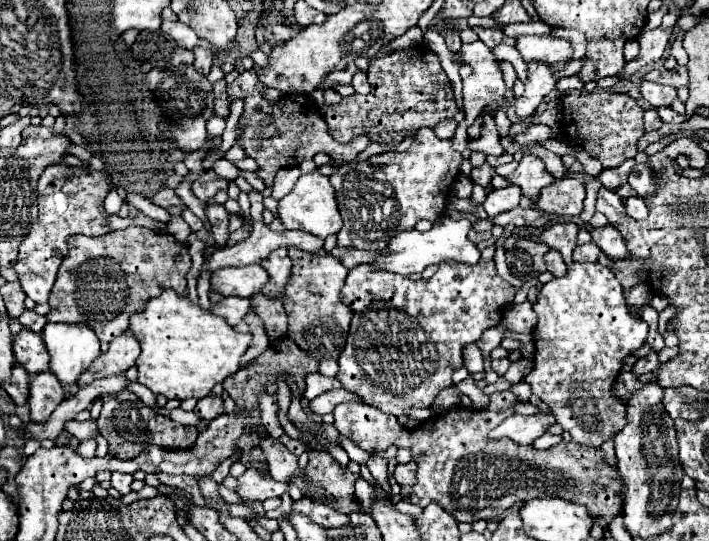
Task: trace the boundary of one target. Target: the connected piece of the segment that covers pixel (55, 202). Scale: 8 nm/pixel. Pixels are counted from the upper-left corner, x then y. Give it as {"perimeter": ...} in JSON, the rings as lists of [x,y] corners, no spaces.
{"perimeter":[[[50,164],[38,180],[40,216],[30,234],[20,244],[20,254],[14,264],[20,286],[36,304],[48,302],[62,258],[66,256],[66,240],[72,234],[104,236],[110,232],[106,222],[110,214],[104,210],[104,198],[110,192],[110,174],[106,170],[82,170],[66,164]]]}

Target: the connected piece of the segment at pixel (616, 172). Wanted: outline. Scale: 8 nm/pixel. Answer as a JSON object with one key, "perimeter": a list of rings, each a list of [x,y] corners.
{"perimeter":[[[626,160],[626,164],[620,164],[614,170],[602,170],[598,180],[600,180],[602,186],[606,186],[610,190],[616,190],[616,188],[620,188],[628,182],[628,174],[630,174],[632,168],[634,168],[634,160]]]}

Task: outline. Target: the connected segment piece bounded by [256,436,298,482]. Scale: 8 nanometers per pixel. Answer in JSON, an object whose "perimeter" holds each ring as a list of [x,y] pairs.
{"perimeter":[[[270,436],[256,440],[256,446],[266,456],[266,464],[268,464],[270,476],[274,480],[280,480],[280,482],[284,482],[284,480],[292,482],[292,478],[298,472],[298,460],[296,460],[296,456],[292,452],[288,452],[286,446],[282,446],[278,440],[274,440]]]}

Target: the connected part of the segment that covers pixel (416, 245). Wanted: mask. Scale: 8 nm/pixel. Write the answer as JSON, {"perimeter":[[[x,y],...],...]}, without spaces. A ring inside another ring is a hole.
{"perimeter":[[[444,216],[438,222],[434,222],[432,230],[428,230],[428,232],[416,232],[416,230],[400,232],[398,236],[394,236],[390,240],[386,252],[382,252],[382,256],[374,258],[370,264],[378,270],[382,268],[386,272],[394,272],[394,274],[402,274],[402,276],[422,272],[426,266],[438,264],[442,260],[458,260],[458,262],[466,262],[466,264],[476,264],[480,260],[480,250],[476,248],[476,244],[472,244],[468,240],[470,230],[472,228],[466,218],[452,220],[452,218]]]}

